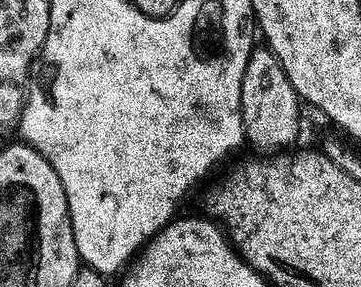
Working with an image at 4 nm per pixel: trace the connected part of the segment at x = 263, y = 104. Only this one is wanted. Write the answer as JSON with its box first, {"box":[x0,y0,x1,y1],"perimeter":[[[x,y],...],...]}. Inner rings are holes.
{"box":[241,48,301,156],"perimeter":[[[268,48],[254,49],[247,64],[241,93],[241,111],[248,145],[261,149],[260,153],[265,156],[296,147],[293,145],[301,134],[301,109],[301,97],[295,92],[291,80],[287,80],[287,72],[283,72],[277,57]]]}

